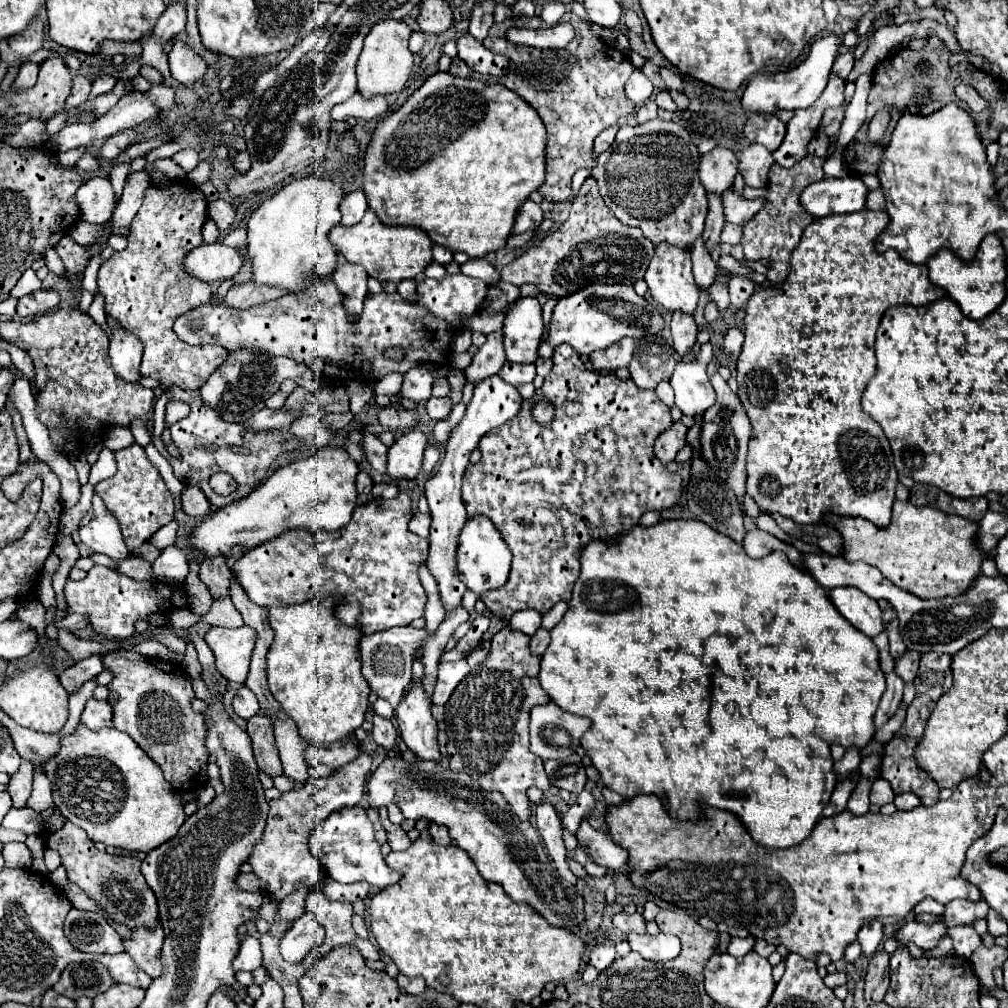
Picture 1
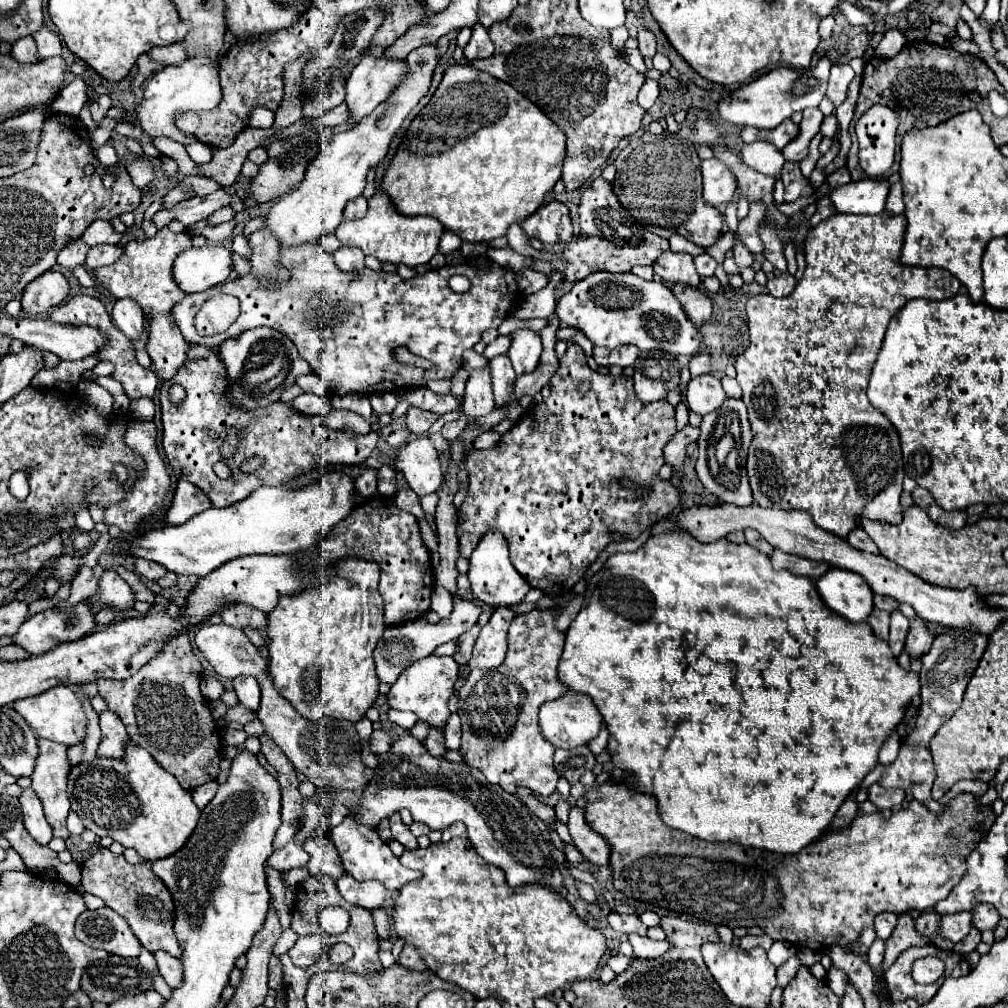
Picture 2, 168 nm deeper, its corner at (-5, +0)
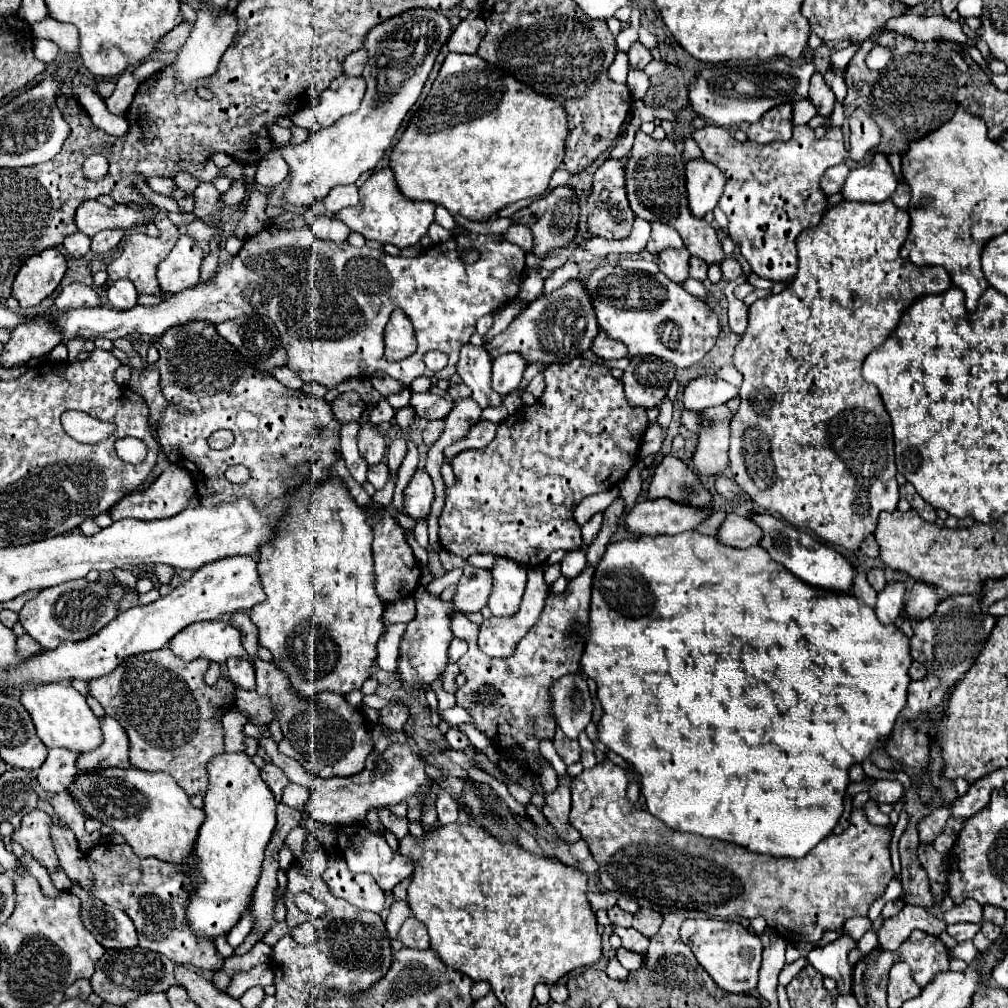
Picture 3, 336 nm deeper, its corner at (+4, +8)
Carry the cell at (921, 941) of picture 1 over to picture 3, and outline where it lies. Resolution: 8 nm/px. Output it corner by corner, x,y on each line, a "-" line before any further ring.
966,899
960,905
956,905
952,911
944,913
944,921
948,925
952,923
982,923
982,905
976,903
974,899

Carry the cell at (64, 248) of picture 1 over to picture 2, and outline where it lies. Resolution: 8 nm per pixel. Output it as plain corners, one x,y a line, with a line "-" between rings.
99,245
99,247
91,247
89,255
87,255
87,269
97,269
97,267
105,267
115,263
121,257
121,247
119,245

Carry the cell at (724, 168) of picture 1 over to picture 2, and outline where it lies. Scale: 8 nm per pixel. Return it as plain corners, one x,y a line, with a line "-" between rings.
709,159
701,163
701,175
703,175
703,199
713,207
725,207
733,201
733,195
737,191
735,177
719,163
719,159

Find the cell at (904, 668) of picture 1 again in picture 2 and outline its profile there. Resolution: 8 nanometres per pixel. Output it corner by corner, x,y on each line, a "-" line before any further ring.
917,615
909,625
905,649
909,651
909,655
921,657
923,653
927,653
931,649
933,639
935,639
935,635
929,631
929,627
923,623
923,619

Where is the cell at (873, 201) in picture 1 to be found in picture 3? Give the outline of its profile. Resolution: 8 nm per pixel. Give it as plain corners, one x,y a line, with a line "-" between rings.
904,181
898,183
898,189
894,191
894,195
890,197
892,203
898,207
898,209
906,209
908,207
908,201
910,201
910,189

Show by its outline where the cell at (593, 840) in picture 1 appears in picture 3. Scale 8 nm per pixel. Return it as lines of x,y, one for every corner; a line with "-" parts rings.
560,785
554,793
546,793
546,805
542,809
550,825
556,829
556,833
570,843
580,841
582,837
578,835
578,829
570,827
568,813
570,813
570,789
566,785

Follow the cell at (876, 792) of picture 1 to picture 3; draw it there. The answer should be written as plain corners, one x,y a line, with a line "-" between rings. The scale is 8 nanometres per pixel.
880,779
880,781
876,781
870,787
870,797
874,801
878,801
878,803
890,803
890,805
894,805
896,801
902,799
902,791
904,789
902,789
900,781
896,781
896,779
892,779
892,781

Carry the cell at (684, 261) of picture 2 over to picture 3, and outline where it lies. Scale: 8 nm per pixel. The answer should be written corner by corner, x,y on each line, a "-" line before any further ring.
652,223
652,235
646,245
646,251
656,257
666,249
684,249
682,237
678,235
678,231
674,231
674,227
666,223

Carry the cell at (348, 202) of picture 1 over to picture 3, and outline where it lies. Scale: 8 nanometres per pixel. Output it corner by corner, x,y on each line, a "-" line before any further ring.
344,185
344,187
334,187
330,195
324,199
324,207
328,213
338,213
340,209
352,207
358,203
358,187
356,185

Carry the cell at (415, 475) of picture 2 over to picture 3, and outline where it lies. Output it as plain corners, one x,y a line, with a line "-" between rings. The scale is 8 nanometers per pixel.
416,469
412,479
404,489
404,509
412,519
428,517
430,505
434,501
434,485
424,469

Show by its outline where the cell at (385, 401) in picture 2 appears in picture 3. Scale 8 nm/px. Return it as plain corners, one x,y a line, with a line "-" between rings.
382,397
376,405
374,405
374,409
370,411
370,423
372,425
378,425
378,423
386,423
386,421
390,421
392,417
394,417
394,409
390,407
390,403

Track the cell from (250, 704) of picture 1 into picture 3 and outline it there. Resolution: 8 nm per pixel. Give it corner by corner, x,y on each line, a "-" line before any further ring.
230,659
226,661
226,677
236,685
246,691
254,691
254,669
248,661
242,659

